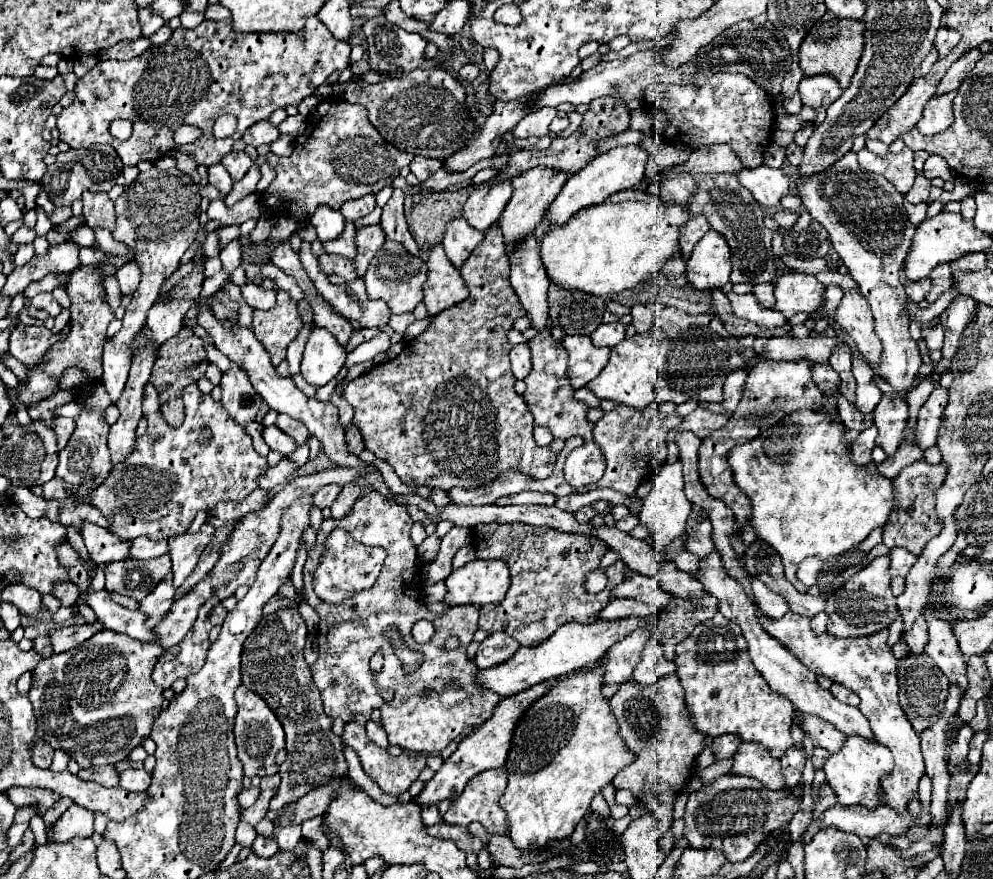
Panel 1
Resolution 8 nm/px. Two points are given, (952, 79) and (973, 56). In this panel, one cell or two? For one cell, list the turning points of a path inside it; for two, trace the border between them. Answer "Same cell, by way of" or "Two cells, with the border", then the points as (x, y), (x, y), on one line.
Same cell, by way of (960, 67)

